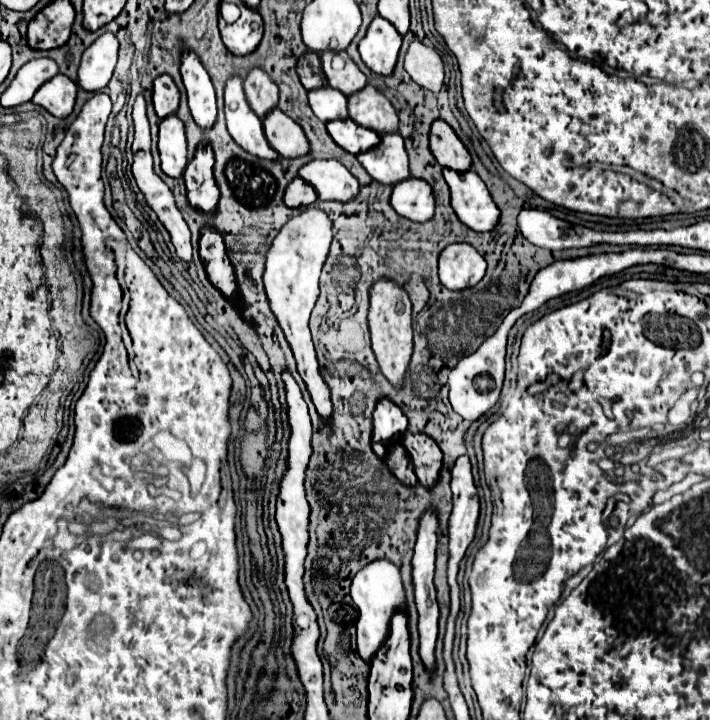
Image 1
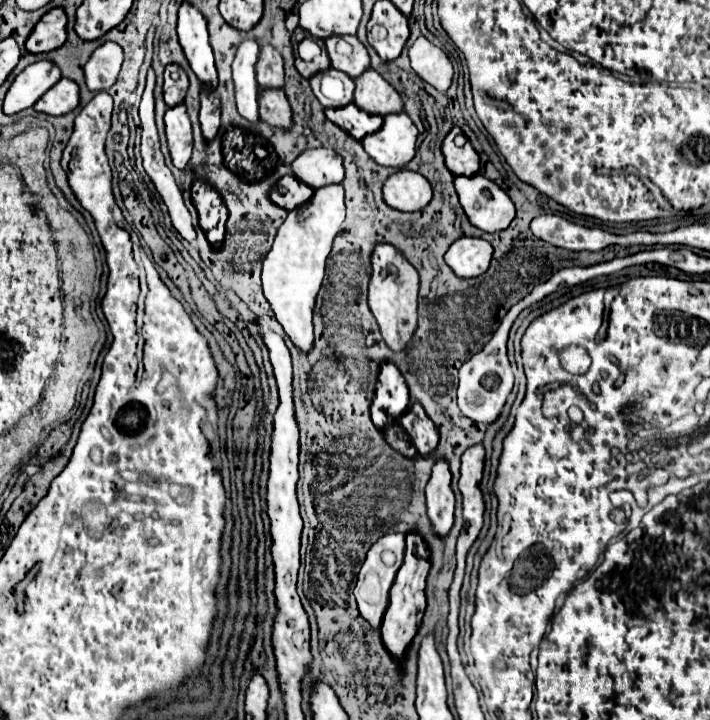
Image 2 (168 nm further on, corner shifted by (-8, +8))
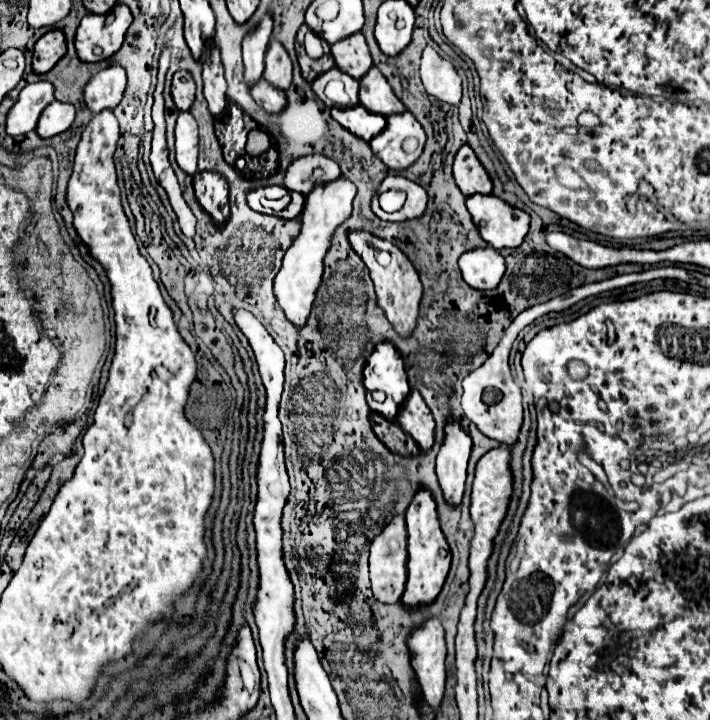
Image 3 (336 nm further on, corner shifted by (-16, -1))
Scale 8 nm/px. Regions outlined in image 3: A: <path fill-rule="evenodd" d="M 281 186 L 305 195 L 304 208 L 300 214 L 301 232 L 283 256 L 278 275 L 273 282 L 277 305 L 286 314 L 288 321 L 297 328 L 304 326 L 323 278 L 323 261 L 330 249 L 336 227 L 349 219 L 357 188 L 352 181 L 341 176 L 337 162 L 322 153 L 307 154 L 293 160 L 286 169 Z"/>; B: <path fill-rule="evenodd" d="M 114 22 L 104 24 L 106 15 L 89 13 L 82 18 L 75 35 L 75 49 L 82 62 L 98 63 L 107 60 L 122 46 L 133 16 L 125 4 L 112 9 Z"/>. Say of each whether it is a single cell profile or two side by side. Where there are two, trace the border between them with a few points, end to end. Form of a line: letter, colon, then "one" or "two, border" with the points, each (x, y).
A: two, border (341, 177), (317, 184), (305, 195)
B: one

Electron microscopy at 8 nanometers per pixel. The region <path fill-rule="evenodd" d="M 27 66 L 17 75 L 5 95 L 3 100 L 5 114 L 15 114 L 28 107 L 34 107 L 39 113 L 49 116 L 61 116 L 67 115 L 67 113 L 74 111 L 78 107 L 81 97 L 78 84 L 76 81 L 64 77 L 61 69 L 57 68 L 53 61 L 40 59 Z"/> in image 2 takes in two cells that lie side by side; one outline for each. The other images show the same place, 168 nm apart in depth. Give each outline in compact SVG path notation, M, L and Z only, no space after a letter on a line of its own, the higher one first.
M40 59L27 66L17 75L5 95L5 114L15 114L33 107L63 77L61 69L48 59Z
M61 77L33 106L37 112L61 116L76 109L80 103L80 88L76 81Z

